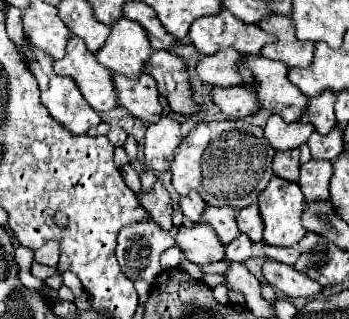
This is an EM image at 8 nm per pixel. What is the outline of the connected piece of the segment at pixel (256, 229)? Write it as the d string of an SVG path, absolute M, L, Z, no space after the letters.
M257 204L239 210L237 212L237 224L239 224L239 230L243 234L247 234L255 242L261 242L261 238L263 238L263 220L261 220Z

